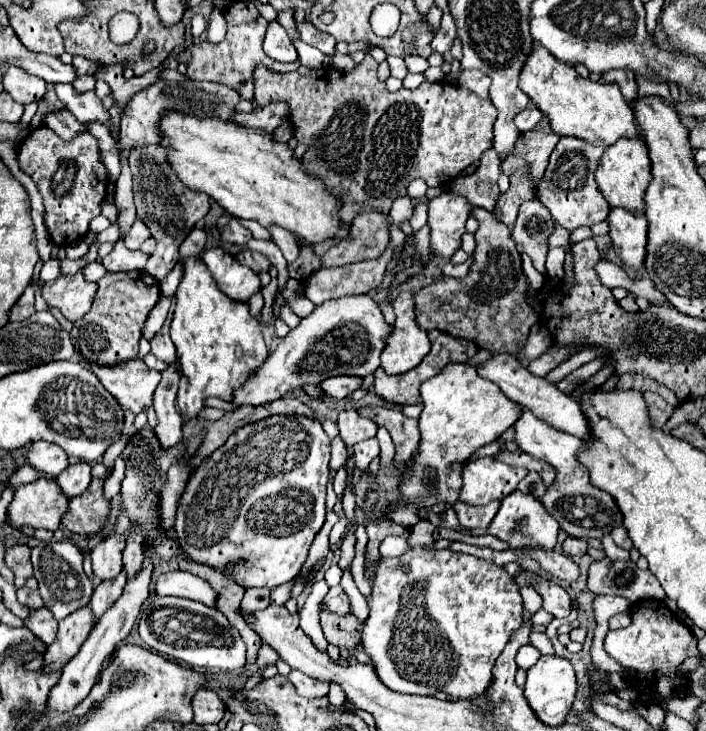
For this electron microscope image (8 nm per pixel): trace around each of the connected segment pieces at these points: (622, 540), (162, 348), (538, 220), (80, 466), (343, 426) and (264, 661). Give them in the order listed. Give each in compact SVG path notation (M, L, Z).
M623 526L613 528L610 532L610 536L617 546L625 550L629 551L633 547L633 543L628 537L627 530Z
M156 334L150 340L150 346L152 346L152 354L158 360L164 360L168 364L174 364L174 360L176 360L176 348L174 348L174 342L170 340L168 334Z
M528 200L518 210L518 220L512 230L512 240L530 254L534 268L546 276L546 254L548 254L548 234L554 230L554 218L544 208L542 202Z
M78 462L74 466L68 466L62 474L56 476L56 484L60 486L62 494L68 498L82 494L88 488L90 480L92 480L90 464L86 464L86 462Z
M356 410L340 412L338 428L340 428L340 436L346 442L346 446L354 446L354 444L358 444L362 440L374 438L376 430L378 430L378 426L372 420L362 418Z
M263 644L258 652L257 665L260 669L264 668L268 664L276 664L278 660L278 654L274 650L270 650L270 646Z

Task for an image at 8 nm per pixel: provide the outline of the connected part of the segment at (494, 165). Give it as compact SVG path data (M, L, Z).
M494 148L486 150L480 158L480 166L476 168L474 174L466 176L466 178L456 178L450 184L450 190L456 194L464 194L464 198L478 208L486 208L486 210L494 210L496 200L500 196L498 190L498 176L502 174L502 162L498 158L498 152Z

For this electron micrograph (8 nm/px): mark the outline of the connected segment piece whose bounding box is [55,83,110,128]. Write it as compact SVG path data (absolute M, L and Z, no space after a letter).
M57 83L55 92L64 106L82 122L90 120L100 120L110 128L108 122L108 110L104 110L100 98L96 96L94 90L90 92L76 92L76 88L71 83Z

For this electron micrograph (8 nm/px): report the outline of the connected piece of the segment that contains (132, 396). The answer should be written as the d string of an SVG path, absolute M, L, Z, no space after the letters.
M76 352L76 360L96 374L102 386L120 402L124 410L132 410L134 414L138 414L146 406L148 426L153 428L157 425L157 417L152 410L152 394L160 382L160 372L150 370L140 358L120 362L116 366L98 366L84 360L84 356Z

